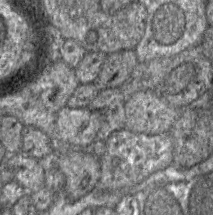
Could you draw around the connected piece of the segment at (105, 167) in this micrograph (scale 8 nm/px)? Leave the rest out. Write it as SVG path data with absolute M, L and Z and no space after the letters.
M127 129L113 132L105 141L104 152L99 157L101 176L97 190L118 191L131 188L151 174L173 164L173 139L169 132L148 135Z

